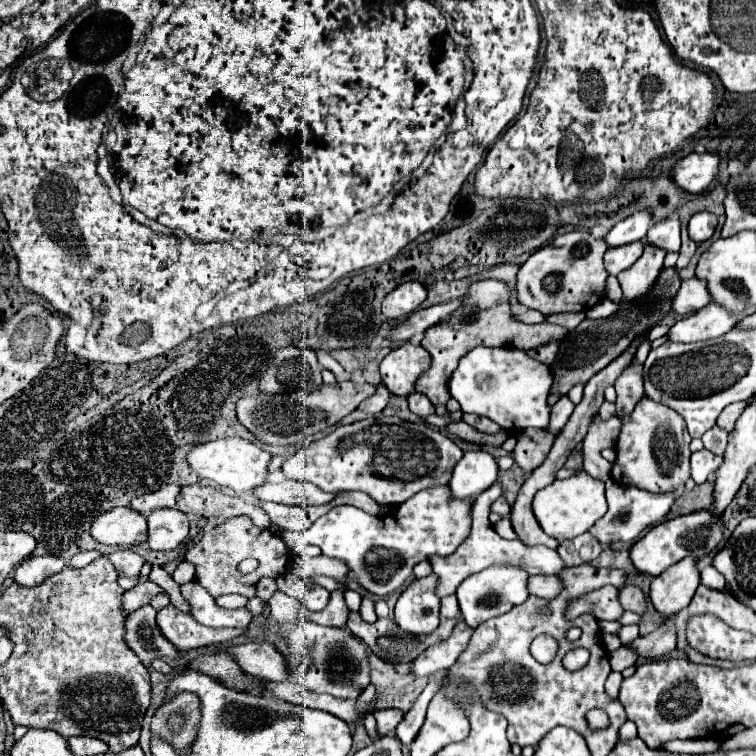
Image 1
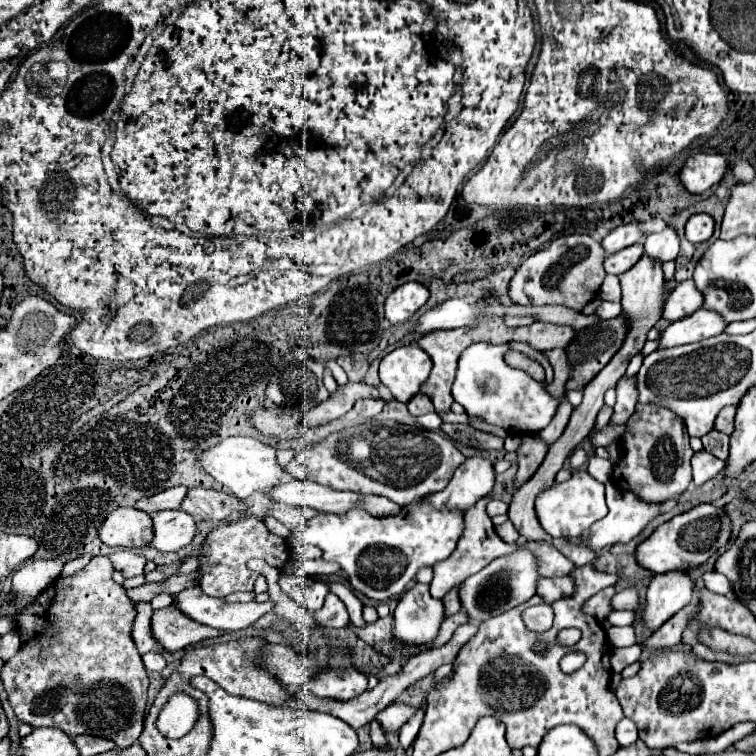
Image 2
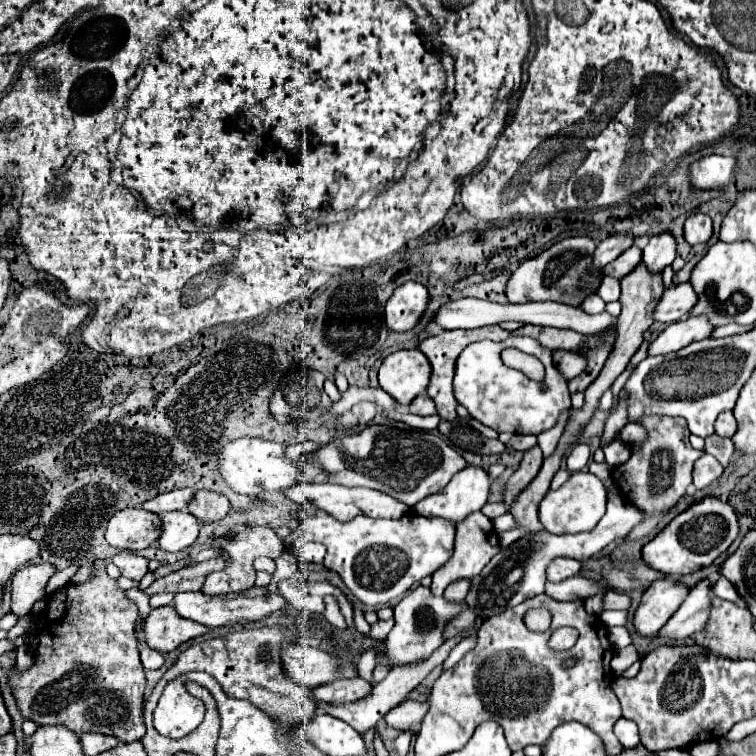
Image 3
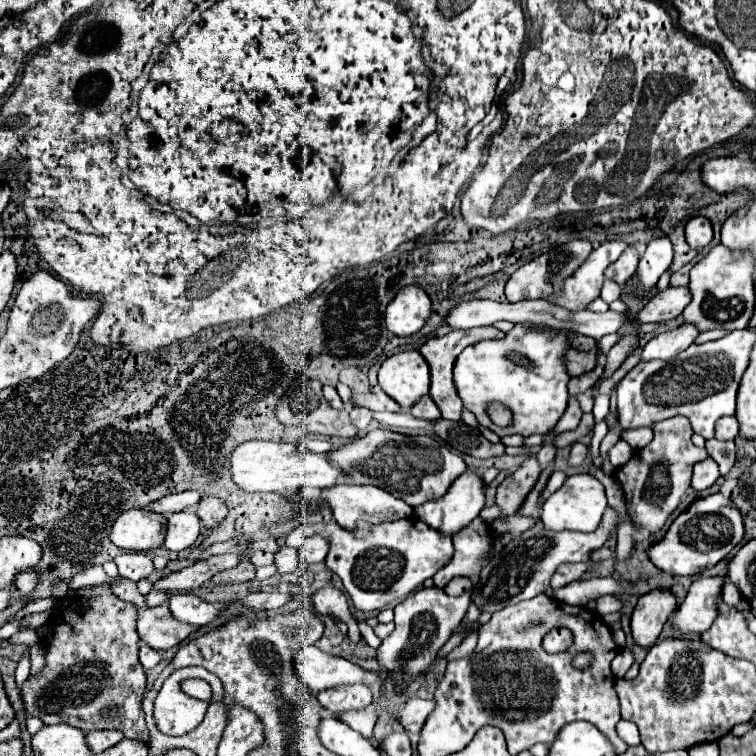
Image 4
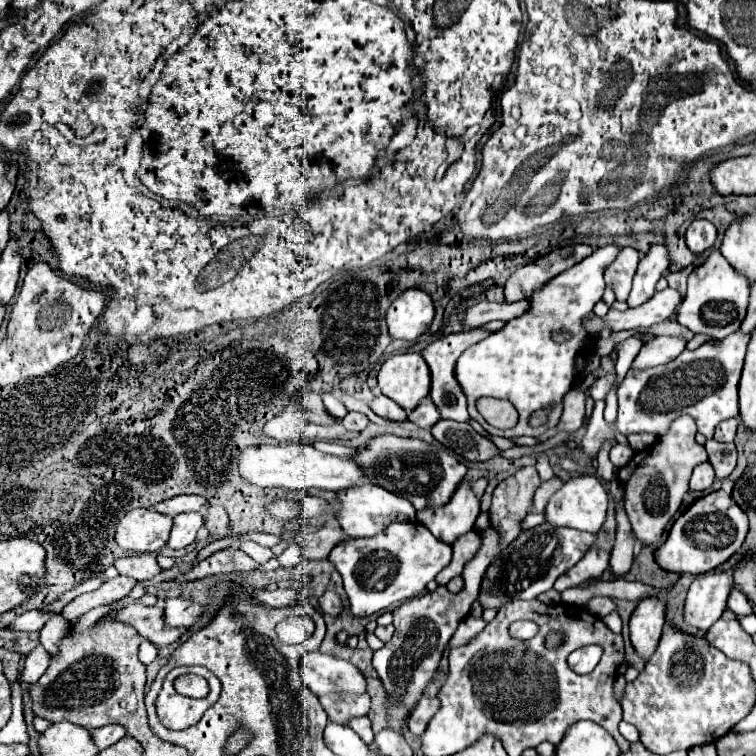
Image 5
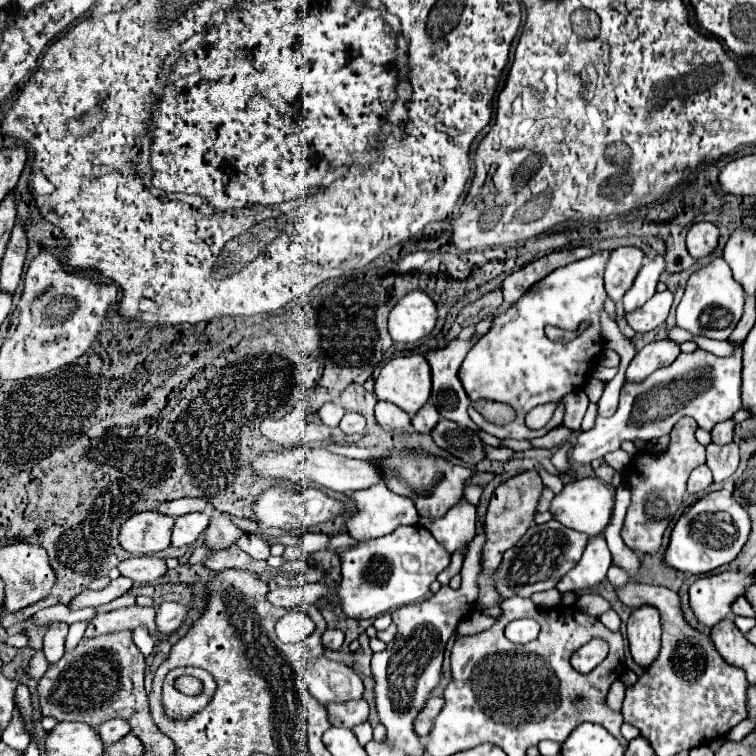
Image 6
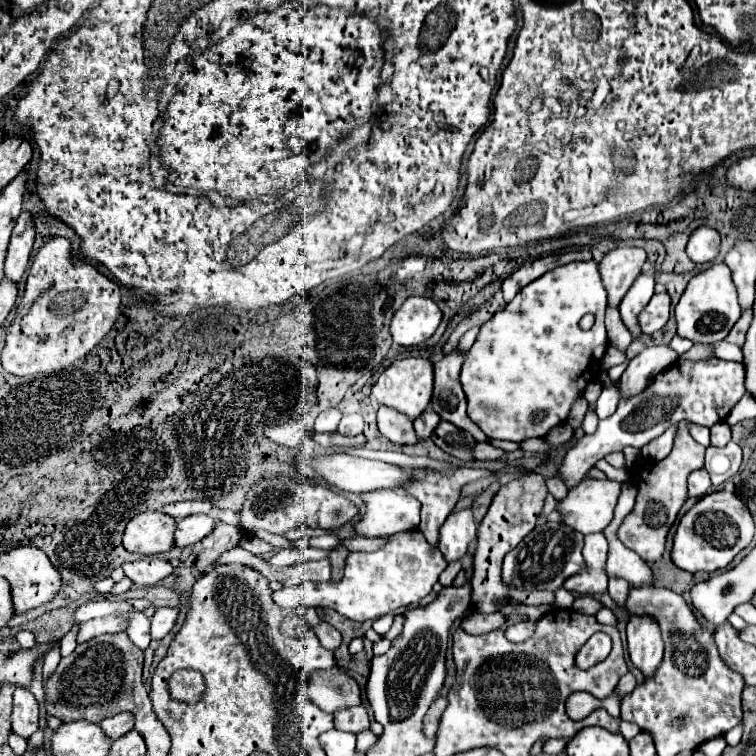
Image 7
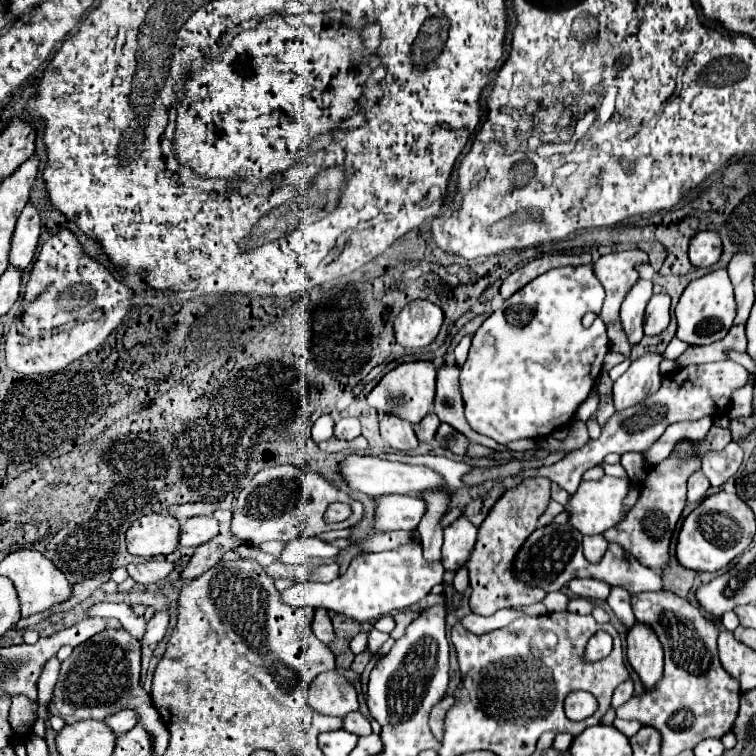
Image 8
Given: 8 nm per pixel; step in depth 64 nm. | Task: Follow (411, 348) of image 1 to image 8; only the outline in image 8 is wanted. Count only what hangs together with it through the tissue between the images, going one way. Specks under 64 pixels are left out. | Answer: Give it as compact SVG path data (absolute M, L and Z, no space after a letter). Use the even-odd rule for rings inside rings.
M412 360L412 362L400 362L396 368L392 368L370 392L368 404L374 406L378 412L392 412L394 416L400 416L412 424L418 424L432 408L436 390L436 368L428 360Z

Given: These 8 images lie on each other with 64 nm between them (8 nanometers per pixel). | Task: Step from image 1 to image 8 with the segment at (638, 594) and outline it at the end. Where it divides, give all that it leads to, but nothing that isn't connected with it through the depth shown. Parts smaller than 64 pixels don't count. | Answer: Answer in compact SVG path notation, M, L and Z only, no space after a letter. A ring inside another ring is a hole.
M572 598L568 604L568 612L576 612L576 614L590 614L594 610L594 602L592 600L584 600L584 598Z

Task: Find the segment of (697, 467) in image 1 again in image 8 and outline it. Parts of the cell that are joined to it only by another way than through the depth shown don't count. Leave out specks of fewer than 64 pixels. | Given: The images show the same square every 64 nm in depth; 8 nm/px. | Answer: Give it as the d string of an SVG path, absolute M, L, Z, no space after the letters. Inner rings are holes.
M702 470L694 472L688 478L688 502L700 502L706 496L706 490L708 488L710 488L710 482L704 476L704 472Z

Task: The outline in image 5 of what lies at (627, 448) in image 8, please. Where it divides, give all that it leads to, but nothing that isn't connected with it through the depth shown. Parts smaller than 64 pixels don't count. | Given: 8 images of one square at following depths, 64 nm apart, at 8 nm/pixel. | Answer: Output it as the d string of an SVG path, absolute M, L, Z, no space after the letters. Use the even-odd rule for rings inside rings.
M734 332L722 340L706 342L696 350L684 350L670 364L644 370L630 368L616 388L618 420L614 428L624 432L624 436L636 432L660 434L676 416L690 414L698 432L710 440L718 422L738 416L738 380L748 342L750 334ZM598 400L596 406L594 406L594 412L592 412L592 416L590 416L590 424L588 424L588 428L586 428L586 434L584 434L584 438L582 438L582 450L584 450L588 456L598 454L600 444L602 444L604 440L612 440L612 444L616 444L614 434L610 432L610 426L606 424L602 412L604 412L604 400Z

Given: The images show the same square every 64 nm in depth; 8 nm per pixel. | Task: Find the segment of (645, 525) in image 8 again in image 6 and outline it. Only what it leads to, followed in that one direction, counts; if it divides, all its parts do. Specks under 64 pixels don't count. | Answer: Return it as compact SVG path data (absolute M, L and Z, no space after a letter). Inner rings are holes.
M690 416L680 418L670 432L670 442L666 450L640 452L634 456L632 464L622 472L622 478L628 482L628 488L632 492L632 500L622 528L622 540L628 548L632 550L636 548L638 552L644 554L652 554L660 550L662 534L670 524L672 516L676 514L678 506L682 504L682 496L686 492L686 480L690 472L706 462L706 448L698 444L698 440L694 438L696 428L698 424Z

